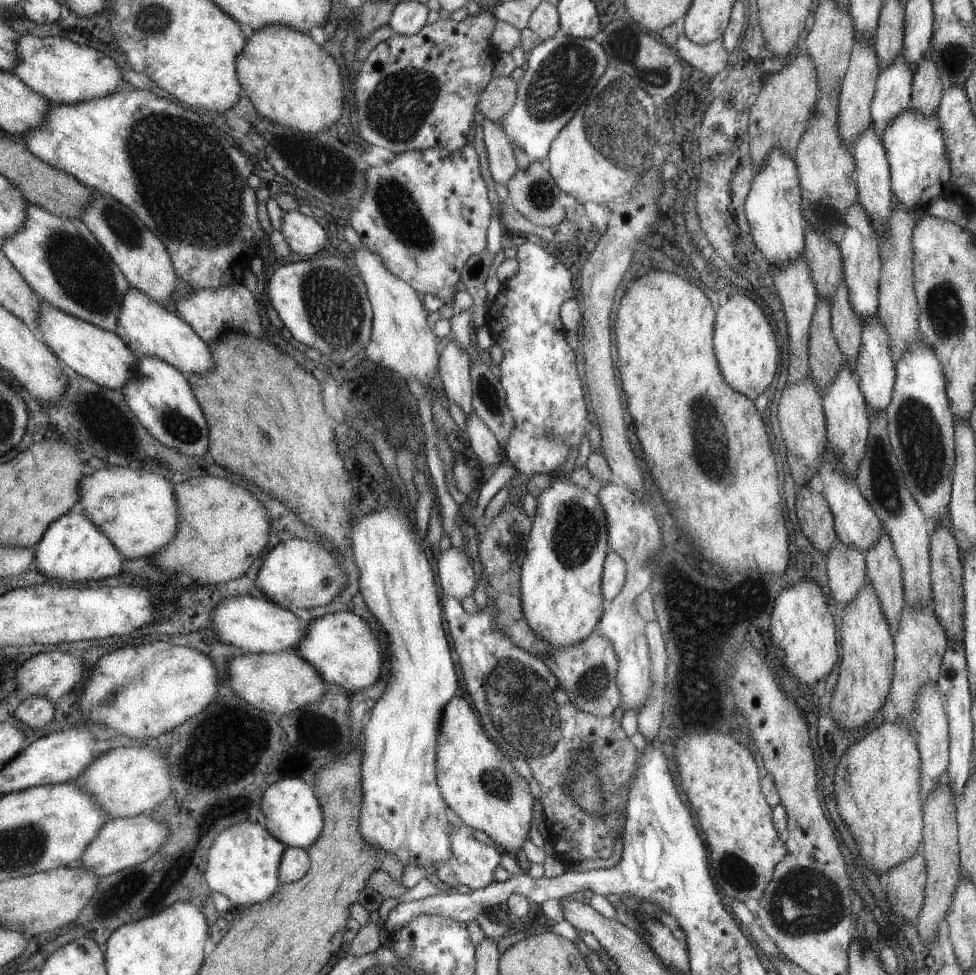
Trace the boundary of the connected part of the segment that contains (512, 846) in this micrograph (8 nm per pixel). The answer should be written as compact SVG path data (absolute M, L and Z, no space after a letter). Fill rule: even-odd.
M459 696L452 698L444 706L443 716L440 720L440 734L437 737L436 750L436 778L440 786L441 795L448 804L453 817L468 825L473 831L479 830L485 833L499 848L502 853L513 853L523 848L523 842L527 838L529 820L531 820L531 796L529 786L525 779L521 778L511 762L497 750L497 746L485 736L484 728L481 728L477 720L475 710Z

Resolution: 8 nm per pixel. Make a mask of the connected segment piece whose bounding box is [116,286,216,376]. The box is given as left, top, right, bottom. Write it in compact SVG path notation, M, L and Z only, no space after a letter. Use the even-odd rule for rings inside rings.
M131 286L125 292L124 302L121 306L119 325L116 333L134 351L136 355L157 356L175 366L183 375L206 374L215 368L212 351L205 340L176 312L171 312L163 304L155 302L145 290Z

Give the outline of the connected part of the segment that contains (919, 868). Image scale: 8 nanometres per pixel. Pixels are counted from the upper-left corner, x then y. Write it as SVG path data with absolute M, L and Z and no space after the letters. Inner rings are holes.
M917 850L905 861L897 862L883 877L891 910L901 914L910 924L918 917L921 900L924 900L925 864L923 852Z

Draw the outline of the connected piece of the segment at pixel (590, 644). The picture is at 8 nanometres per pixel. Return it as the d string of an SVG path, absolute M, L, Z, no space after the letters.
M594 630L582 642L554 650L553 654L542 660L564 687L565 694L572 700L573 706L580 712L595 717L611 717L612 712L620 706L620 688L617 687L616 674L620 668L616 651L611 640Z

